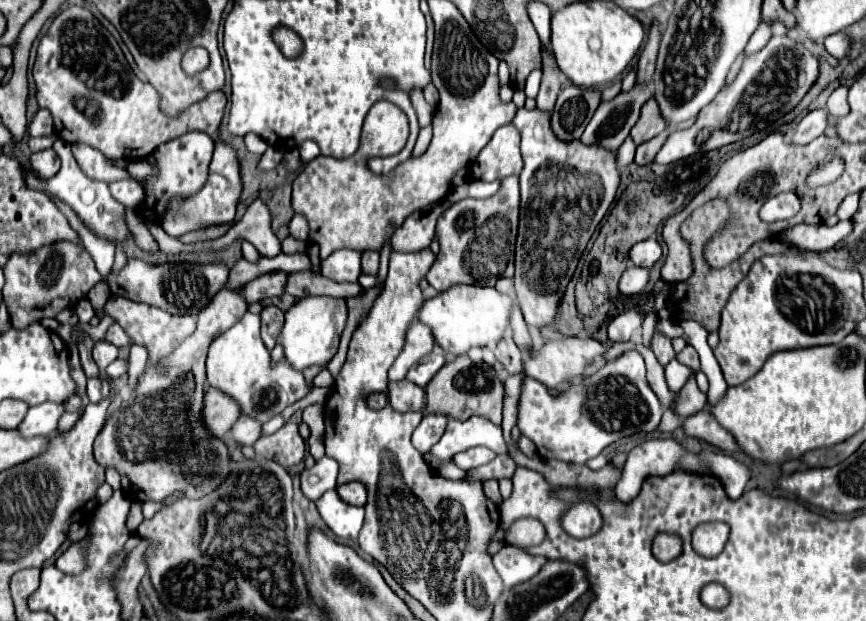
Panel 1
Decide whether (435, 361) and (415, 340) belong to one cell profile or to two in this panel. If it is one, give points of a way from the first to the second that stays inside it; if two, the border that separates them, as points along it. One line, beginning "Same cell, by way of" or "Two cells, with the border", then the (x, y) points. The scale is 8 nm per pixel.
Two cells, with the border (406, 378), (409, 369), (418, 365), (421, 359), (424, 359), (429, 353), (436, 350), (437, 347)

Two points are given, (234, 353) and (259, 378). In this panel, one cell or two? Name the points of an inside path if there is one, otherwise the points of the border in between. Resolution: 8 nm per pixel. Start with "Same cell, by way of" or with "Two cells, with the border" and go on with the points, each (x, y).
Same cell, by way of (252, 361)

